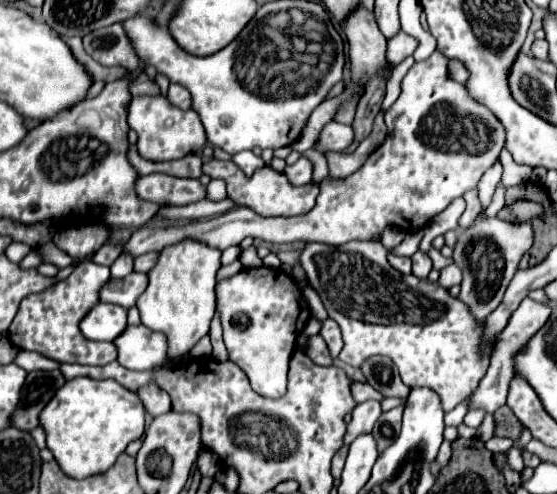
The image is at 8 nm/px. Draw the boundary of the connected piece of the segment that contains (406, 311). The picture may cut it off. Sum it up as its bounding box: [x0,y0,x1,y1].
[301,242,497,412]

